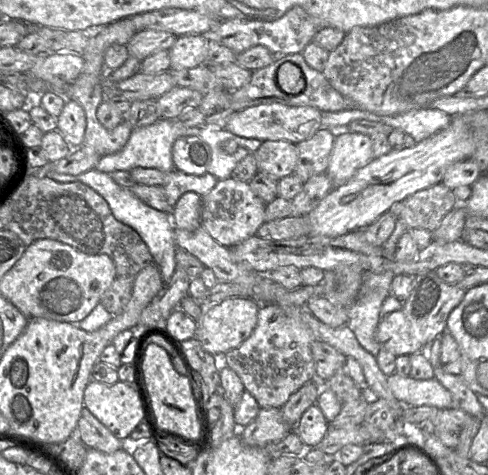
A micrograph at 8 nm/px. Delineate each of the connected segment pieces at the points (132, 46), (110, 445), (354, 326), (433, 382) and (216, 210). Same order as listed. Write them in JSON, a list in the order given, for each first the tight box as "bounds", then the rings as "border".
[{"bounds":[127,29,178,62],"border":[[[145,29],[137,31],[127,44],[130,55],[141,62],[151,54],[169,50],[178,36],[161,30]]]},{"bounds":[76,407,127,453],"border":[[[83,407],[76,429],[76,436],[88,449],[113,453],[126,448],[127,442],[116,438],[87,408]]]},{"bounds":[347,271,395,357],"border":[[[392,271],[366,273],[355,304],[349,310],[347,325],[360,345],[374,357],[381,345],[375,338],[383,301],[391,295],[391,283],[395,274]]]},{"bounds":[387,373,454,409],"border":[[[397,373],[387,377],[394,397],[405,406],[434,406],[447,409],[454,406],[451,393],[436,379],[416,380]]]},{"bounds":[201,177,266,247],"border":[[[229,177],[220,180],[216,186],[202,197],[201,226],[219,244],[234,247],[256,235],[266,222],[266,204],[252,191],[249,183]]]}]

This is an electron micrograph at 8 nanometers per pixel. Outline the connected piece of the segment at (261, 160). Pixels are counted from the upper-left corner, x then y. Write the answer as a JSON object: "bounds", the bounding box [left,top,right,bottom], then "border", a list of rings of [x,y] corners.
{"bounds":[254,140,298,180],"border":[[[285,140],[263,141],[254,155],[258,172],[277,180],[293,174],[298,160],[296,145]]]}

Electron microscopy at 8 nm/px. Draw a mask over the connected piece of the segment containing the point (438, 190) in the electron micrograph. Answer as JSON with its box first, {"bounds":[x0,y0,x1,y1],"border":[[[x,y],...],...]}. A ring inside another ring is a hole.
{"bounds":[390,183,459,232],"border":[[[442,183],[415,192],[396,203],[390,211],[408,228],[420,228],[434,232],[442,219],[459,205],[453,190]]]}

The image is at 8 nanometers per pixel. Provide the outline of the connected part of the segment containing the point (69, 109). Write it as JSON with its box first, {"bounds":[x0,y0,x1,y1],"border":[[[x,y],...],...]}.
{"bounds":[57,99,86,148],"border":[[[67,99],[58,116],[57,130],[72,148],[83,145],[86,130],[86,115],[83,107],[73,99]]]}

